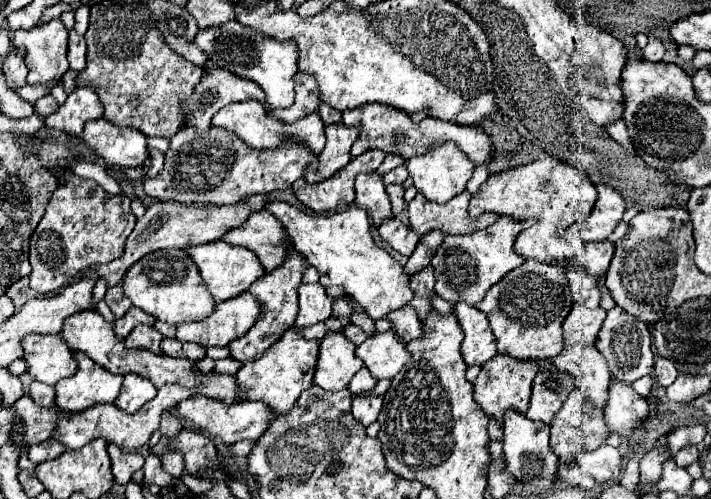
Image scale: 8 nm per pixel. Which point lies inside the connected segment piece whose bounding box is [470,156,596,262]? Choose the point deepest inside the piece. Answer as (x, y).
(556, 194)

